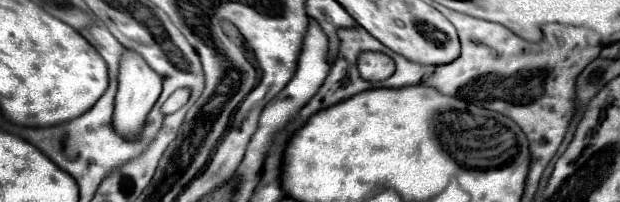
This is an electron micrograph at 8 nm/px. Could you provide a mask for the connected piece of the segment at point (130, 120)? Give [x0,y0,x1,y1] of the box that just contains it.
[113,48,163,138]

